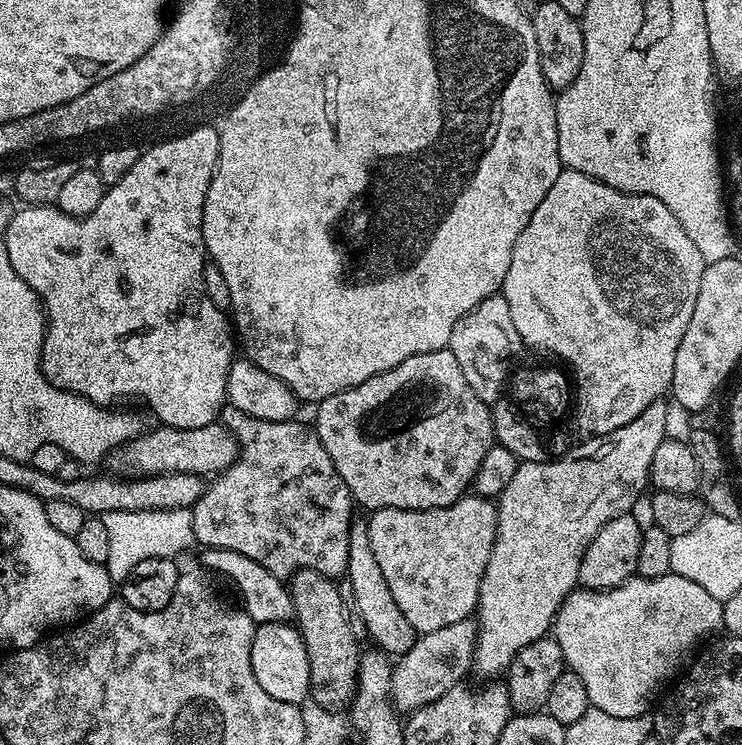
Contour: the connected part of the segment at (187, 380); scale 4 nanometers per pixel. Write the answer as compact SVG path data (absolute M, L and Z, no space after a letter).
M200 124L192 126L189 132L184 132L181 136L172 136L169 140L164 140L161 144L156 144L153 148L144 148L140 153L138 162L134 162L134 166L130 166L130 170L126 174L126 178L122 178L118 183L111 185L105 191L102 202L98 202L98 206L94 206L94 210L85 216L71 216L66 214L62 209L46 204L34 204L31 206L21 207L20 213L13 215L8 222L6 230L6 250L14 253L14 263L16 265L16 273L22 278L22 282L26 282L26 286L30 286L36 291L40 298L40 303L44 305L44 315L46 317L46 327L44 330L44 345L40 351L40 369L42 374L51 384L58 386L67 392L78 394L82 398L86 398L90 402L101 406L116 406L119 400L141 400L154 415L157 416L159 423L170 428L193 428L194 426L206 426L207 424L217 423L218 417L221 415L222 409L226 404L226 378L230 374L230 366L234 359L232 353L232 344L234 348L234 328L230 323L229 317L226 315L225 309L214 306L214 302L210 302L210 298L204 289L204 266L206 263L206 253L204 251L204 235L200 227L202 226L202 210L206 202L206 190L212 181L212 175L216 169L218 162L218 154L220 153L220 134L215 127Z

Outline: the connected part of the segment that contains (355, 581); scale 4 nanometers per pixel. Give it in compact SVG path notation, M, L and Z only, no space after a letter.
M353 519L350 526L350 558L346 577L350 579L351 587L354 589L356 605L362 610L371 643L389 654L403 654L410 650L418 634L414 626L410 626L406 614L398 610L398 602L394 602L394 594L390 594L390 586L386 586L386 578L382 575L382 569L378 567L378 561L374 559L374 550L370 550L367 519Z

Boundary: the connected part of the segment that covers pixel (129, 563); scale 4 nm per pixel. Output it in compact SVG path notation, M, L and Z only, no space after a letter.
M105 512L102 519L106 526L106 534L110 534L108 547L108 563L106 565L113 582L123 582L126 574L138 566L138 562L146 562L146 558L176 558L179 552L184 552L188 547L193 547L196 535L192 529L192 520L168 520L163 514L150 512Z

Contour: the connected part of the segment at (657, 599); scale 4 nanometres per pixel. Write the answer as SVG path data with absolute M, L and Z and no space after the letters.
M637 574L622 582L622 586L609 588L606 592L577 587L556 611L554 638L558 646L562 646L565 665L578 674L586 685L589 705L606 710L606 714L614 714L614 718L634 718L645 715L653 707L652 695L664 683L669 683L668 675L676 671L679 673L689 657L697 651L696 643L711 632L721 631L723 623L722 601L714 598L714 594L706 594L698 582L671 574L658 578Z

